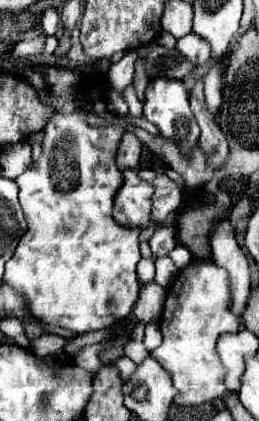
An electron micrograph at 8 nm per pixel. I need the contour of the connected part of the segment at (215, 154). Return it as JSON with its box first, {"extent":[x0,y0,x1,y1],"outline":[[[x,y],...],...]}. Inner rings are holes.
{"extent":[191,82,229,170],"outline":[[[197,82],[197,86],[191,90],[191,108],[193,108],[193,114],[199,122],[199,126],[201,126],[199,146],[203,148],[209,164],[217,170],[217,168],[221,168],[221,164],[225,164],[227,154],[229,154],[229,146],[227,146],[227,138],[217,128],[207,104],[205,104],[201,82]]]}

